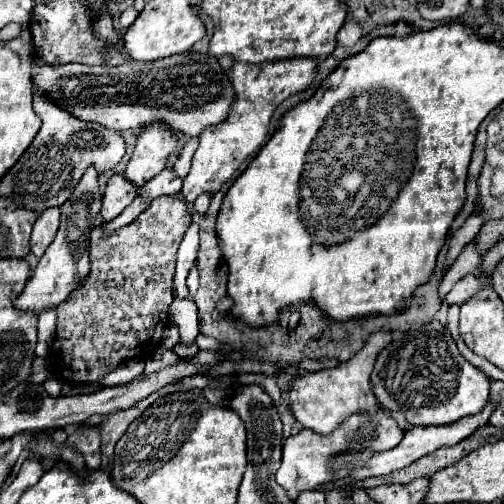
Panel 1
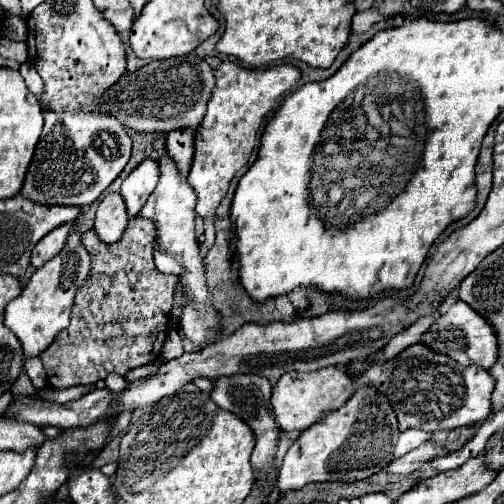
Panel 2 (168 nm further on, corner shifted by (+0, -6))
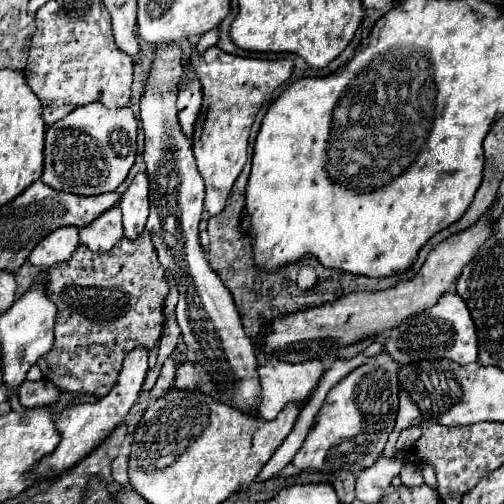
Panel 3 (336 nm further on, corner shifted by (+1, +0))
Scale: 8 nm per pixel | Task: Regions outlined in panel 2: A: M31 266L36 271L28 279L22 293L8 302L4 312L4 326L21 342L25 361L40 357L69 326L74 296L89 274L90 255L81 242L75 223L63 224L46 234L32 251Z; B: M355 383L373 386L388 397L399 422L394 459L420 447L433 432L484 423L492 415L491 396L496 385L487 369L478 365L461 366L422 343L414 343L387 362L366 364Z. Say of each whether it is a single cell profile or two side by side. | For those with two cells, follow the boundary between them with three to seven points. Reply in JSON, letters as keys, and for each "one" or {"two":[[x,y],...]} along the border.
{"A":{"two":[[75,226],[70,231],[62,249],[36,269]]},"B":{"two":[[399,433],[406,429],[414,428],[431,434]]}}

